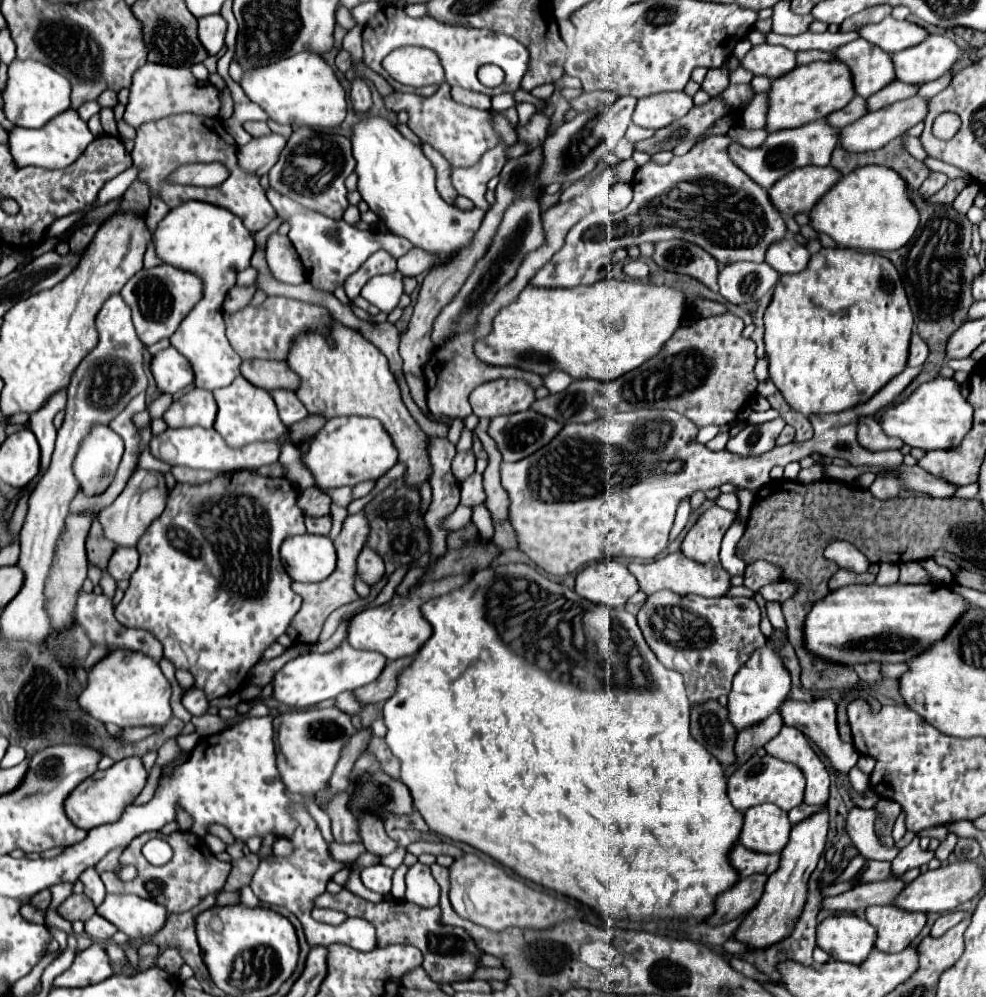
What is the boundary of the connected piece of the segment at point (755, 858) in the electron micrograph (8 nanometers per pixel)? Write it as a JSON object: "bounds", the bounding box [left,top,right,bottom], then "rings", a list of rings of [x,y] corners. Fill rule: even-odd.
{"bounds":[730,845,780,877],"rings":[[[736,845],[732,849],[732,853],[730,853],[730,863],[740,873],[740,877],[754,875],[754,873],[772,875],[778,869],[778,865],[780,865],[780,853],[766,855],[766,853],[750,851],[744,845]]]}

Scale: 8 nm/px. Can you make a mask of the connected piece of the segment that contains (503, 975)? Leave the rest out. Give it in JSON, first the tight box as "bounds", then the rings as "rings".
{"bounds":[472,968,509,981],"rings":[[[479,968],[473,974],[472,980],[499,980],[506,981],[509,972],[503,968]]]}

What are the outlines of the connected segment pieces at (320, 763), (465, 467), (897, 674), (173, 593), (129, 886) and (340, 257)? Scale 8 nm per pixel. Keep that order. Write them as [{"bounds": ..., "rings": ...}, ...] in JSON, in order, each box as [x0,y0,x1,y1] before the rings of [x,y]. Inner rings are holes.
[{"bounds":[276,707,356,793],"rings":[[[338,707],[284,713],[280,729],[276,733],[276,741],[282,755],[286,757],[286,765],[290,767],[288,775],[282,777],[282,783],[286,785],[286,789],[294,793],[308,793],[308,791],[318,793],[332,777],[340,751],[354,733],[356,729],[352,727],[350,715],[346,715]]]},{"bounds":[452,453,476,483],"rings":[[[456,453],[454,461],[452,461],[452,471],[454,471],[454,477],[458,479],[458,483],[462,483],[464,479],[468,479],[474,473],[474,463],[476,463],[474,453]]]},{"bounds":[882,663,908,679],"rings":[[[900,663],[900,665],[884,665],[882,667],[882,675],[886,677],[892,677],[892,679],[900,679],[906,671],[908,671],[908,663]]]},{"bounds":[116,469,306,699],"rings":[[[242,469],[242,471],[228,471],[222,473],[222,477],[216,477],[214,481],[208,481],[206,485],[182,485],[176,483],[172,489],[168,489],[168,501],[164,513],[152,521],[148,531],[138,543],[138,553],[140,553],[140,565],[130,577],[130,585],[124,593],[124,599],[116,607],[116,619],[126,625],[126,627],[138,627],[150,631],[162,645],[164,645],[164,657],[174,663],[176,669],[186,669],[194,675],[194,687],[202,689],[208,699],[218,699],[224,695],[234,693],[242,681],[246,681],[250,669],[260,661],[262,651],[272,645],[282,633],[286,633],[286,627],[290,625],[292,617],[300,609],[300,597],[290,589],[292,579],[288,577],[282,561],[280,561],[280,545],[286,537],[290,535],[302,535],[306,533],[304,527],[304,513],[298,507],[298,493],[292,487],[292,483],[284,477],[272,479],[260,475],[256,469]]]},{"bounds":[100,831,232,913],"rings":[[[190,831],[170,833],[170,835],[142,833],[142,837],[136,837],[124,849],[124,853],[120,855],[120,865],[134,865],[138,875],[132,881],[122,881],[116,871],[100,873],[100,879],[106,885],[106,893],[132,893],[132,895],[138,895],[142,899],[150,899],[150,901],[156,901],[156,903],[164,905],[170,913],[184,913],[184,911],[192,909],[194,905],[198,905],[206,895],[220,893],[224,883],[226,883],[226,877],[232,869],[230,863],[218,861],[210,853],[210,849],[206,847],[204,839],[194,837],[194,833],[190,833]],[[152,837],[162,837],[164,841],[168,841],[174,847],[174,857],[166,865],[152,865],[144,859],[142,845]]]},{"bounds":[266,189,412,293],"rings":[[[268,189],[266,197],[270,199],[272,207],[276,209],[278,215],[286,217],[286,223],[290,223],[290,241],[294,243],[294,249],[306,269],[308,281],[318,287],[318,289],[326,289],[328,293],[332,293],[334,289],[342,287],[344,281],[356,273],[360,269],[360,265],[378,249],[388,251],[392,257],[402,257],[404,253],[408,253],[412,249],[410,241],[406,241],[404,237],[392,235],[392,233],[372,233],[372,231],[362,231],[358,227],[348,225],[346,221],[334,221],[322,213],[304,209],[302,205],[294,203],[290,197],[280,195],[274,189]]]}]

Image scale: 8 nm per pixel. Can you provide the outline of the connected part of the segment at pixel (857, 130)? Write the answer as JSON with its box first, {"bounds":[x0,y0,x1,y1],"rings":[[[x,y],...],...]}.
{"bounds":[840,97,928,153],"rings":[[[910,97],[910,99],[904,99],[904,101],[898,101],[894,105],[888,105],[888,107],[882,107],[874,113],[868,113],[864,115],[862,119],[854,121],[852,125],[844,127],[840,131],[840,141],[844,145],[846,151],[852,151],[852,153],[860,153],[860,151],[874,151],[874,149],[880,149],[884,147],[886,143],[890,143],[892,139],[904,135],[910,127],[918,125],[920,121],[924,121],[926,117],[926,109],[928,109],[928,99],[926,97]]]}

